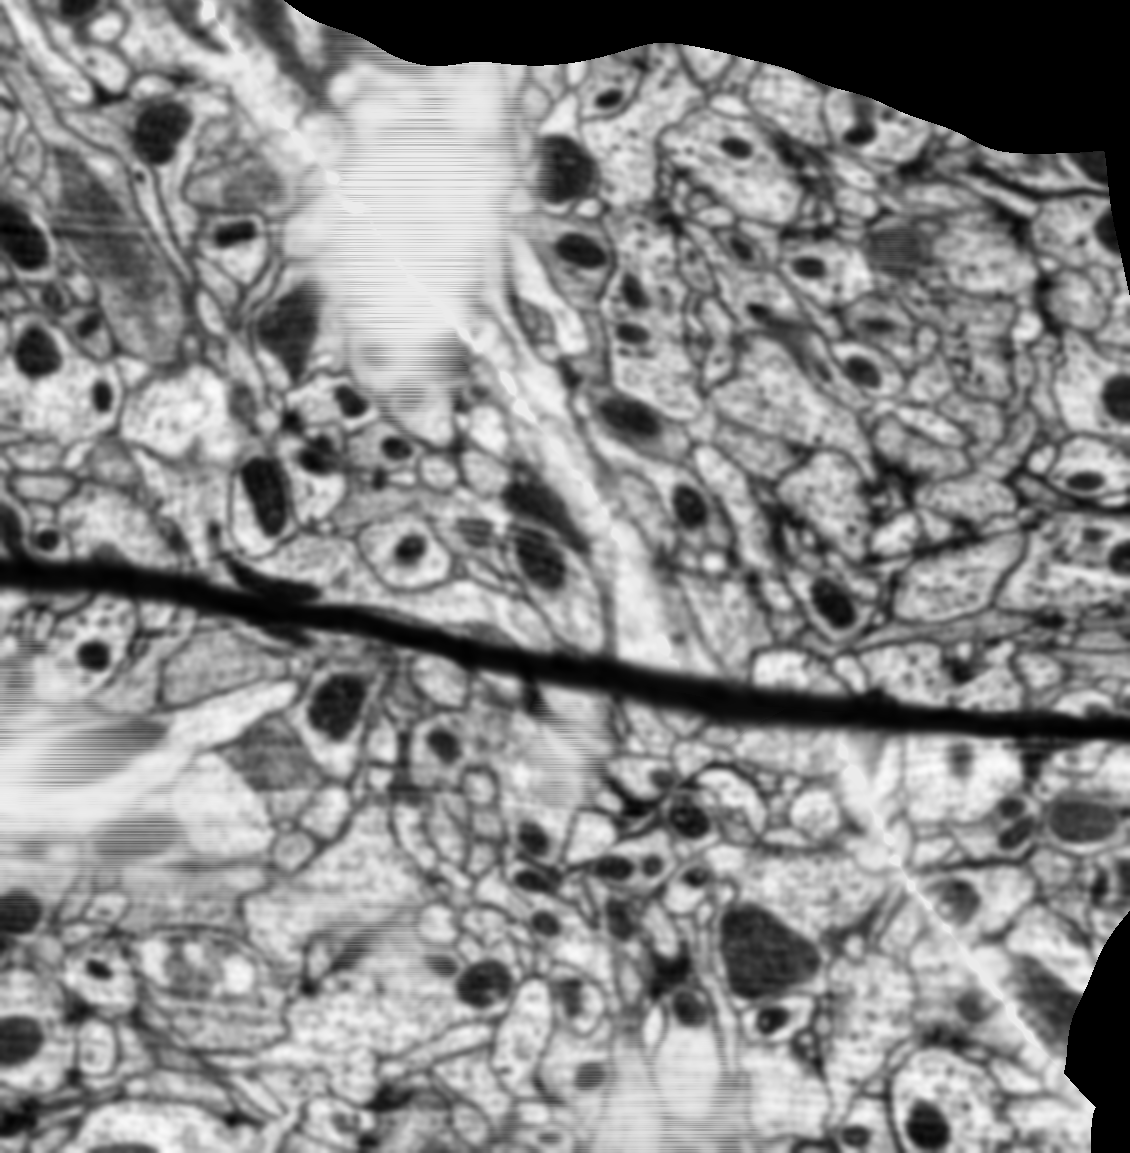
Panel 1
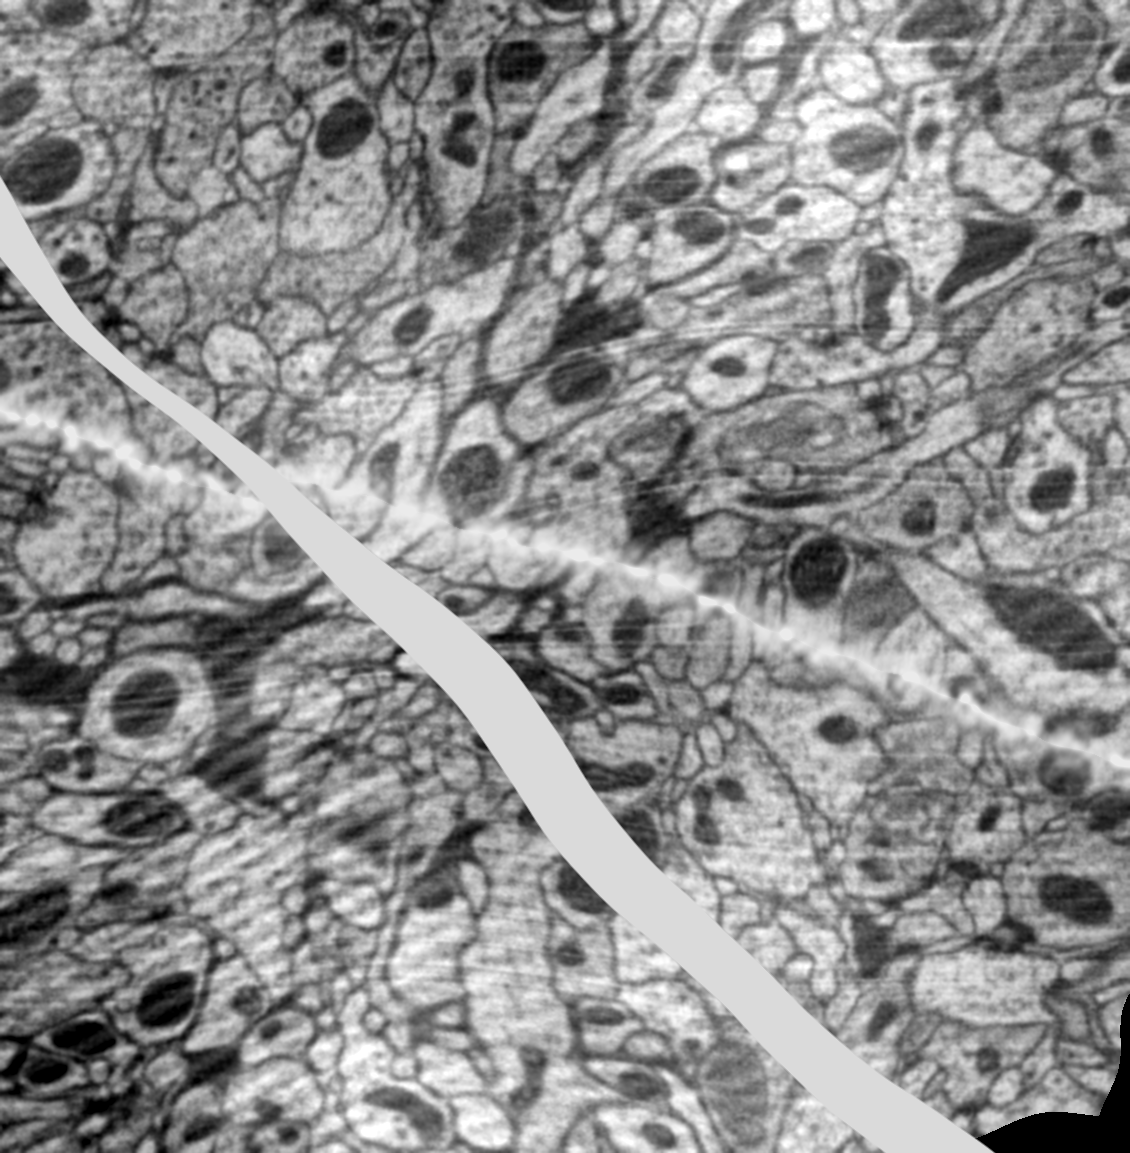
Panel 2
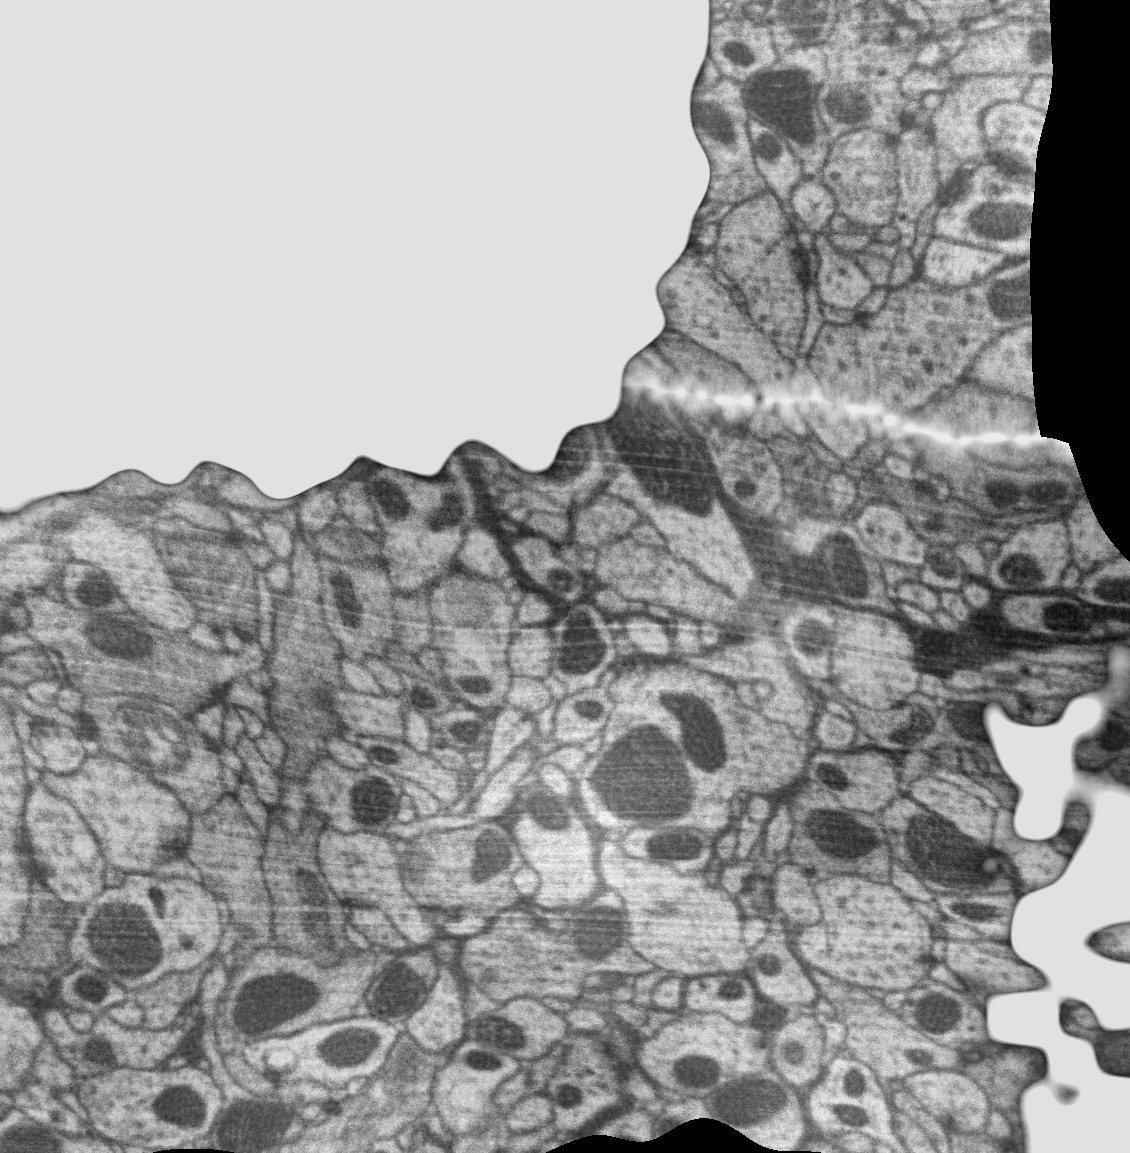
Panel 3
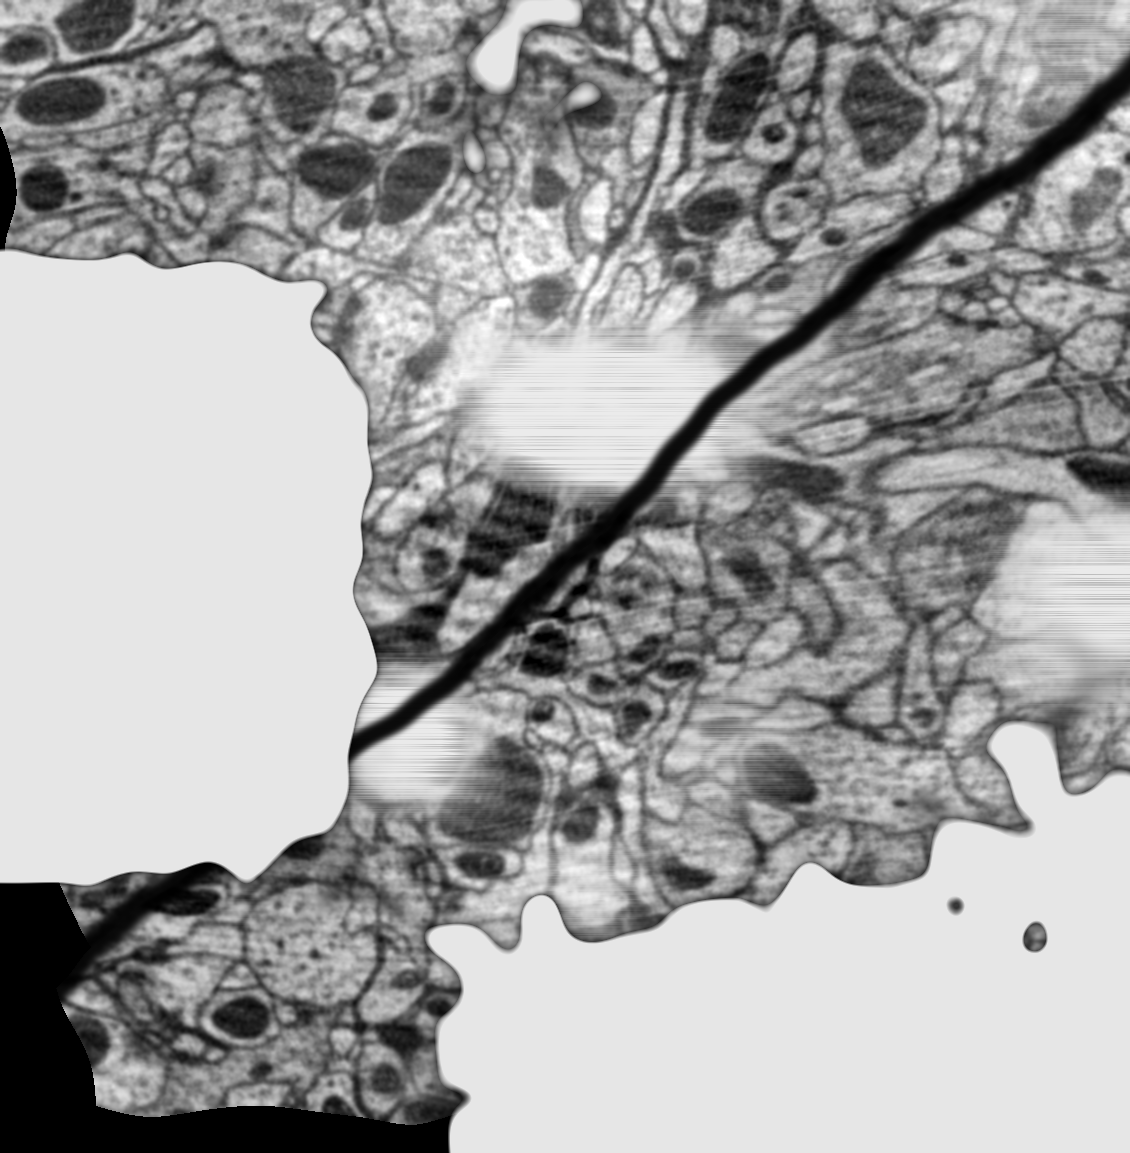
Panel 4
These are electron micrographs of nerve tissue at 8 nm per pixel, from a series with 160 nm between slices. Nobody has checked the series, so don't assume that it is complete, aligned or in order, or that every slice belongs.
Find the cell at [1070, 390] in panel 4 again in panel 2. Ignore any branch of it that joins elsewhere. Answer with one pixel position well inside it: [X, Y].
[1123, 527]

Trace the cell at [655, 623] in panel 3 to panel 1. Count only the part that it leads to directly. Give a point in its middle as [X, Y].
[733, 790]

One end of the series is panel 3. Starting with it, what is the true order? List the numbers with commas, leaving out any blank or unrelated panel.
3, 4, 1, 2

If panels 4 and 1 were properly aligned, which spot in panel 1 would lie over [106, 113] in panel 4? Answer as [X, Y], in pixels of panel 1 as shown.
[1095, 247]

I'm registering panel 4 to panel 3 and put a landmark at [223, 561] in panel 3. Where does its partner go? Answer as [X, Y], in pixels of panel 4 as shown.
[932, 542]

